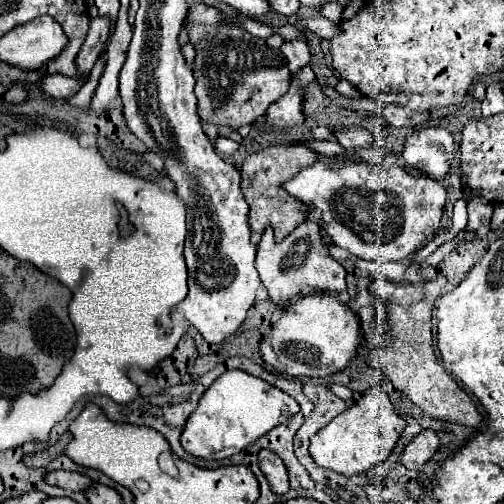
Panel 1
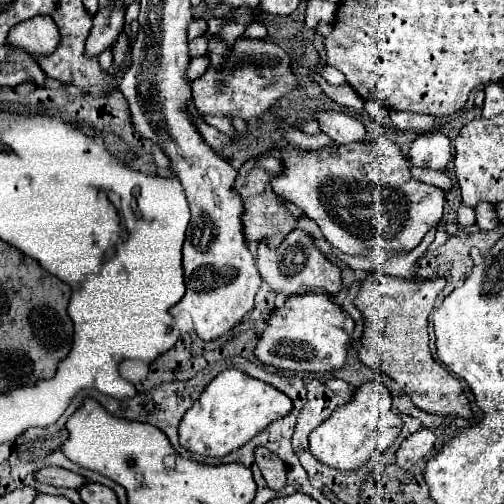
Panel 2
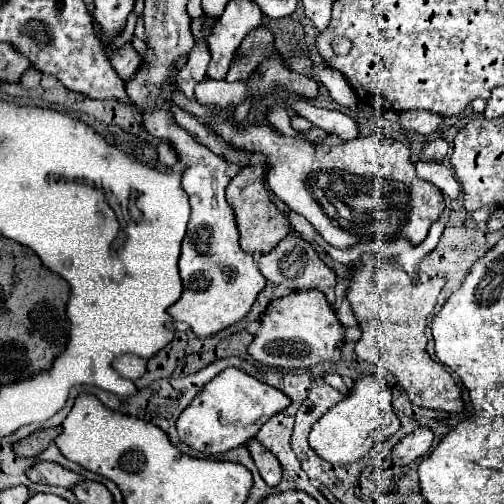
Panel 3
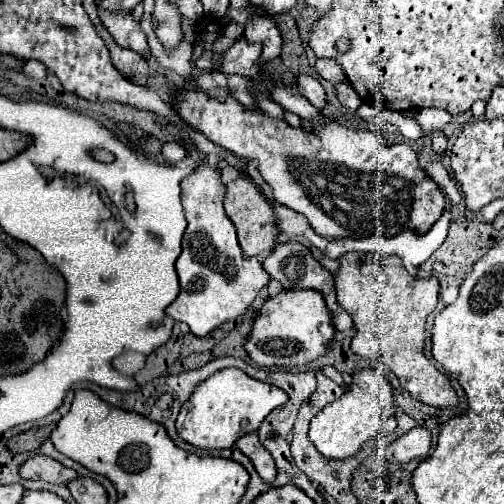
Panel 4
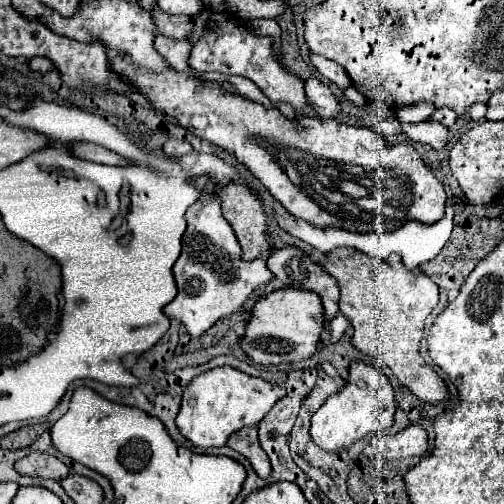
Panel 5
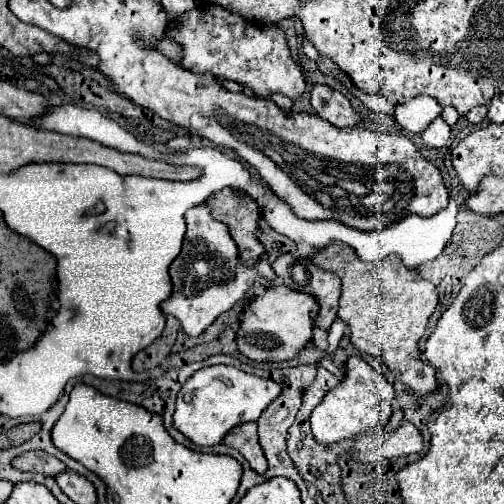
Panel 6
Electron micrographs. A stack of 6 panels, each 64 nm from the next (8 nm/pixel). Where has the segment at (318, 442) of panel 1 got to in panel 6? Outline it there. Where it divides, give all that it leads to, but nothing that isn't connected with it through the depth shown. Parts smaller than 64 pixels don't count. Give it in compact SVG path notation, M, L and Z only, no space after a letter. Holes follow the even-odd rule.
M350 356L346 362L344 380L336 388L328 390L324 400L310 414L312 434L320 444L332 444L352 438L370 428L384 428L392 414L392 400L394 400L392 384L366 360Z

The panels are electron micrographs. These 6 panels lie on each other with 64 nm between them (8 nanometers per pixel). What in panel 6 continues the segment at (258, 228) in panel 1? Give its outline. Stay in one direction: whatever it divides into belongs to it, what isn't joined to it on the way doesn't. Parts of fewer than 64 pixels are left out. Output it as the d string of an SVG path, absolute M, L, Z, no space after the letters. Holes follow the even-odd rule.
M230 188L220 190L218 194L212 194L206 200L206 206L212 212L212 218L222 220L232 240L238 246L238 258L242 264L254 264L260 254L264 252L262 244L256 238L256 228L260 220L260 208L250 198L238 198L236 192Z

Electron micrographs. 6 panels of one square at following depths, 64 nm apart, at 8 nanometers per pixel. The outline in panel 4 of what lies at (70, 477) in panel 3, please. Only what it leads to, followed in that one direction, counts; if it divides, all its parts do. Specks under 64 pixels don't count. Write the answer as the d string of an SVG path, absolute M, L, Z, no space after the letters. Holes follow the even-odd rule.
M32 456L20 466L20 476L32 478L32 480L44 480L44 482L56 482L56 484L68 484L68 480L76 478L78 474L60 462L56 462L50 456Z

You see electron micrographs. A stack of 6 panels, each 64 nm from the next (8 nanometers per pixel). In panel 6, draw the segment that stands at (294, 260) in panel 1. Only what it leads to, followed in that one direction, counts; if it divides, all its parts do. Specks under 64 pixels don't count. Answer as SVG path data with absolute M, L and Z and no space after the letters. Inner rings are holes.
M292 254L278 256L272 262L272 268L288 288L312 294L316 298L320 312L314 320L314 328L330 330L330 324L336 320L338 312L340 298L338 276L314 266L308 258L296 258Z

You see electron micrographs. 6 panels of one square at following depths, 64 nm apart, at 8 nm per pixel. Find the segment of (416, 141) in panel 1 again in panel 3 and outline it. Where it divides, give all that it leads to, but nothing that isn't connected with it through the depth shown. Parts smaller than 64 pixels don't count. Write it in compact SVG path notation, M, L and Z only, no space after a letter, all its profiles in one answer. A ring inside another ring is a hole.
M438 137L424 146L424 156L422 156L422 158L424 158L424 160L436 160L436 162L442 162L444 156L447 155L447 152L448 143L445 139Z

